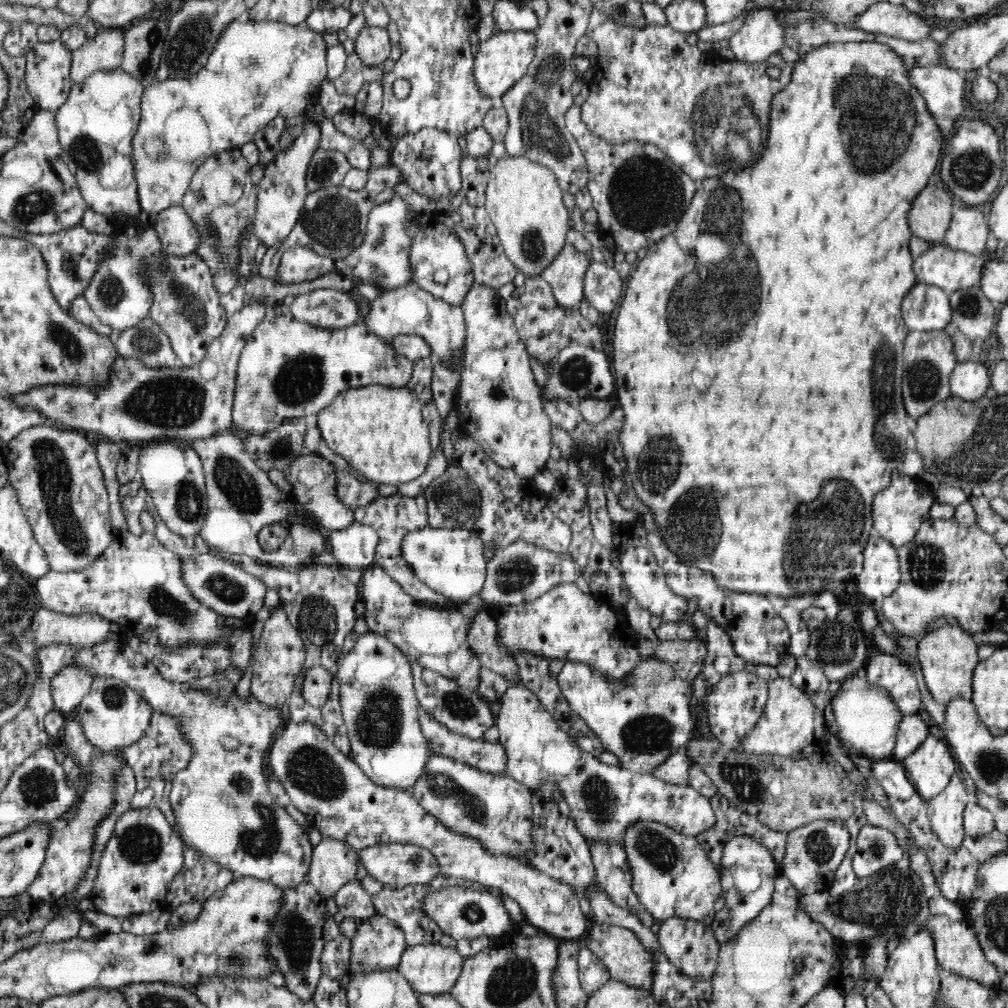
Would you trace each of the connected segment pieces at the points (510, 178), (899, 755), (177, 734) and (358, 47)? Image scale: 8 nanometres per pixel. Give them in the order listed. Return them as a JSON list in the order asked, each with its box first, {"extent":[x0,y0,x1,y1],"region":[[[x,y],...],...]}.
[{"extent":[485,154,570,278],"region":[[[507,154],[493,161],[485,193],[485,209],[496,227],[506,258],[526,278],[541,276],[565,245],[570,227],[570,213],[562,201],[556,173],[530,157]]]},{"extent":[893,713,929,761],"region":[[[919,713],[904,715],[899,724],[893,760],[900,761],[908,756],[927,736],[929,726],[924,723]]]},{"extent":[122,711,191,827],"region":[[[154,711],[148,728],[145,728],[144,736],[132,746],[122,749],[136,779],[136,792],[134,792],[130,808],[158,808],[174,827],[176,821],[169,802],[169,792],[176,772],[186,769],[191,757],[191,746],[187,744],[187,738],[180,731],[179,726],[179,721],[174,717],[164,716]]]},{"extent":[354,26,390,66],"region":[[[366,26],[360,30],[354,42],[354,51],[362,63],[368,66],[382,66],[390,63],[390,38],[387,28]]]}]

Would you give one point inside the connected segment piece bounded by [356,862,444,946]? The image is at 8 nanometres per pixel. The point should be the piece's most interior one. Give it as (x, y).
(405, 906)

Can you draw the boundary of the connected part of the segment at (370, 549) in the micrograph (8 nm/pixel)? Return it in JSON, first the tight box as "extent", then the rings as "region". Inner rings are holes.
{"extent":[327,520,379,572],"region":[[[355,520],[344,530],[327,533],[330,553],[336,557],[340,567],[364,572],[374,564],[373,558],[379,538],[372,527]]]}

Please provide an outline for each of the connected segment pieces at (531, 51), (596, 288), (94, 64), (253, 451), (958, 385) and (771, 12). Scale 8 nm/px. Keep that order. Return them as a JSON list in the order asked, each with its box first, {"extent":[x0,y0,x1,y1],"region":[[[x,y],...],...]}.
[{"extent":[473,30,536,103],"region":[[[518,30],[501,31],[500,34],[494,34],[488,40],[480,42],[473,60],[473,78],[480,93],[499,103],[526,74],[528,66],[535,58],[536,41],[534,33]]]},{"extent":[583,249,633,312],"region":[[[614,249],[608,254],[614,260],[613,266],[592,261],[584,274],[583,298],[598,312],[611,311],[619,306],[623,280],[627,280],[633,267],[624,259],[625,253]]]},{"extent":[72,28,125,83],"region":[[[125,28],[99,29],[98,34],[88,39],[78,50],[72,51],[72,83],[88,78],[98,69],[120,67],[124,56]]]},{"extent":[245,417,307,473],"region":[[[304,417],[286,420],[274,431],[245,435],[246,452],[265,473],[271,469],[284,472],[294,457],[304,453],[307,430]]]},{"extent":[949,357,991,401],"region":[[[975,357],[968,361],[957,361],[949,376],[952,396],[965,401],[975,401],[984,396],[991,384],[988,368],[989,365],[981,363]]]},{"extent":[730,7,784,63],"region":[[[778,7],[756,8],[730,38],[736,60],[757,63],[784,48],[784,28]]]}]

